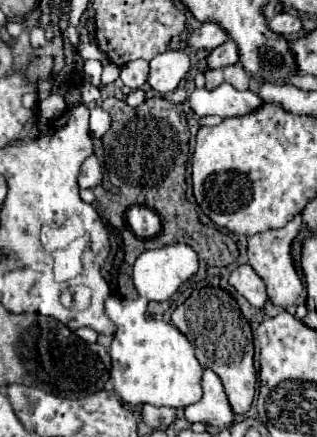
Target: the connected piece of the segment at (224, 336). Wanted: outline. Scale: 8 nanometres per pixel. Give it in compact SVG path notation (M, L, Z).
M204 287L194 291L176 311L172 313L172 323L186 335L196 351L196 359L202 367L212 369L226 389L230 407L236 415L244 415L254 399L256 389L256 373L252 365L254 345L252 345L252 331L244 315L240 313L236 301L224 289Z

